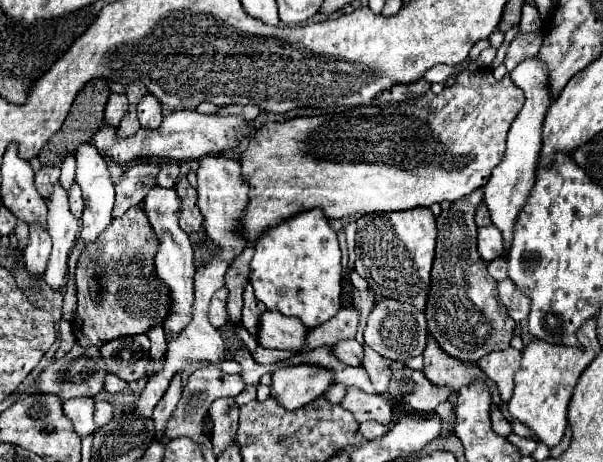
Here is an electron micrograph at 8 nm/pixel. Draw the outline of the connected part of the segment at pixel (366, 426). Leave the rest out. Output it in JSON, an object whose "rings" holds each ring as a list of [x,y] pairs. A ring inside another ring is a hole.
{"rings":[[[369,420],[369,422],[363,422],[363,424],[359,426],[359,432],[363,434],[365,440],[373,440],[373,438],[385,434],[385,432],[389,430],[389,426],[391,426],[391,424],[381,424],[381,422]]]}

